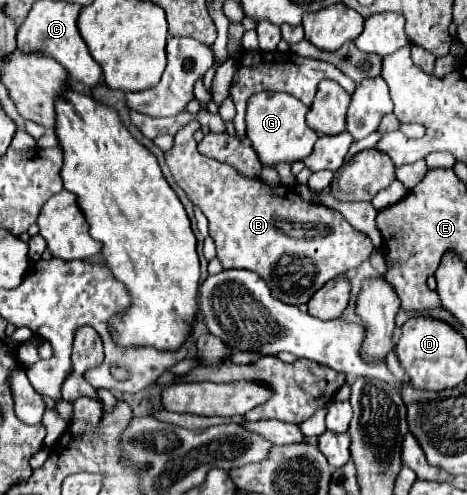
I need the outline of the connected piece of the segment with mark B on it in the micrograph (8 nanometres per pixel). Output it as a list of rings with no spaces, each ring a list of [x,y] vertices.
[[[193,120],[191,124],[183,126],[175,134],[173,148],[165,154],[167,166],[177,180],[177,184],[185,190],[189,200],[197,204],[203,214],[209,220],[209,236],[217,244],[217,256],[223,264],[223,268],[243,268],[257,272],[265,284],[271,288],[271,294],[285,302],[285,304],[307,304],[311,296],[331,278],[337,278],[345,274],[351,268],[357,268],[363,264],[371,252],[375,250],[371,238],[365,232],[359,232],[353,228],[341,212],[331,210],[321,204],[305,202],[293,188],[285,188],[283,184],[277,188],[269,188],[259,178],[243,178],[233,166],[227,166],[225,162],[205,158],[199,154],[195,144],[195,130],[199,130],[199,122]]]

